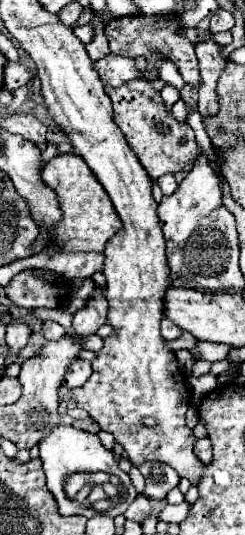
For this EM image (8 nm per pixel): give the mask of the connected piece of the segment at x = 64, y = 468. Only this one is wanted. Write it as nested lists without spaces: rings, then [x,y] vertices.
[[[56,426],[56,428],[52,428],[52,432],[50,432],[48,436],[44,436],[44,438],[40,440],[40,458],[42,458],[42,462],[44,462],[44,472],[46,472],[48,490],[52,492],[52,496],[54,496],[54,500],[56,500],[56,506],[58,506],[58,512],[60,512],[62,516],[82,514],[82,516],[86,516],[86,518],[92,518],[92,516],[97,514],[97,511],[92,506],[84,506],[75,500],[70,500],[70,498],[64,494],[66,478],[72,476],[72,474],[76,474],[76,472],[106,472],[106,474],[116,474],[116,476],[122,480],[122,486],[126,488],[128,500],[132,500],[132,498],[138,496],[138,492],[136,492],[134,486],[132,486],[130,476],[120,470],[114,450],[104,448],[96,434],[90,434],[90,432],[72,428],[72,426]]]

